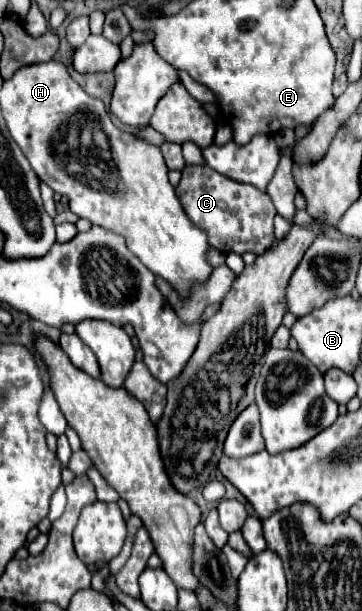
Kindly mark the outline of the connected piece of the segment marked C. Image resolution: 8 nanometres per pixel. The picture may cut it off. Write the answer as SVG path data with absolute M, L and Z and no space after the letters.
M186 164L176 186L176 196L186 216L208 234L210 246L214 246L222 254L262 254L274 244L272 220L276 216L276 208L266 192L260 192L250 184L230 180L204 164Z

